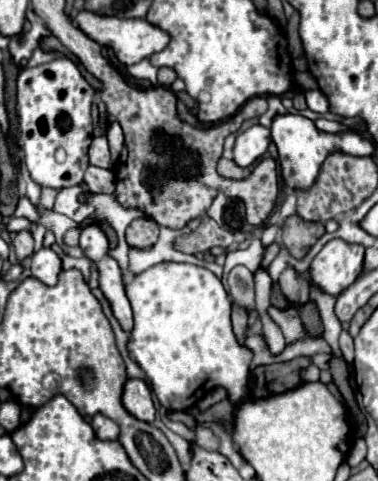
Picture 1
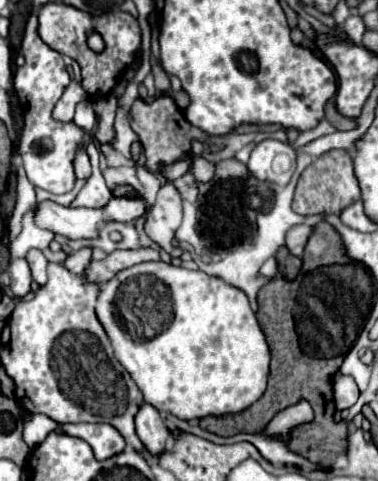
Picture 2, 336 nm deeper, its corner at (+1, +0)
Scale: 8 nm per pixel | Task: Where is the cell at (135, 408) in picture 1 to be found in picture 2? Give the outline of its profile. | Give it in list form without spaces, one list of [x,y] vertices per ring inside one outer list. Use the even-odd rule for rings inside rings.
[[[143,404],[135,416],[135,426],[139,440],[151,454],[161,454],[165,450],[165,442],[171,432],[167,430],[157,408],[153,408],[151,404]]]

